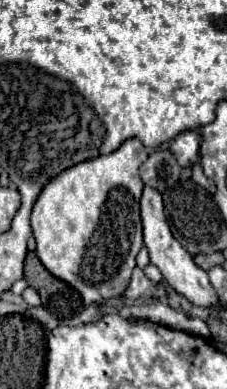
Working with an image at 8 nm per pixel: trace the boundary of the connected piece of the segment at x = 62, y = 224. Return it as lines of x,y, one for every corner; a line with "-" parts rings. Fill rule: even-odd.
139,139
125,141
115,153
83,161
45,185
31,213
37,257
59,281
71,285
85,305
119,297
129,285
135,255
143,247
139,167
147,161

